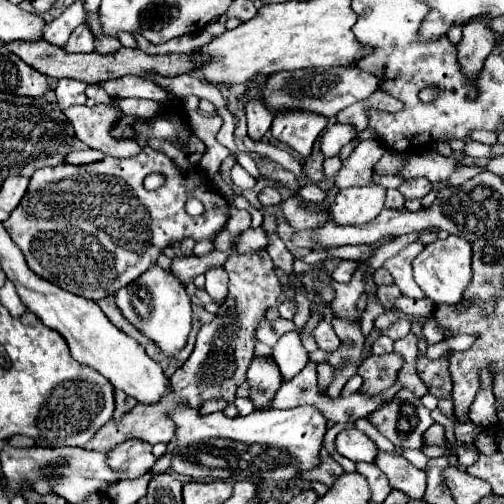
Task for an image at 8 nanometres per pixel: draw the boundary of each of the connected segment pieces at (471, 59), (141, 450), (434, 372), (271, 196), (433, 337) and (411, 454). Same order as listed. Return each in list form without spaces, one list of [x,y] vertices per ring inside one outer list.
[[[469,22],[463,30],[463,40],[457,46],[457,60],[461,66],[461,74],[465,74],[467,82],[475,82],[479,76],[485,58],[491,54],[495,46],[495,36],[485,22]]]
[[[131,438],[111,448],[109,452],[105,452],[105,456],[107,456],[105,460],[107,466],[119,474],[119,480],[141,478],[157,462],[155,456],[151,454],[151,444],[139,438]]]
[[[443,354],[435,360],[429,358],[417,358],[417,374],[419,378],[425,382],[425,386],[429,388],[429,394],[433,394],[435,398],[449,398],[451,396],[451,374],[449,374],[449,354]]]
[[[263,188],[257,198],[259,198],[261,206],[277,206],[283,200],[281,194],[275,188]]]
[[[429,316],[429,322],[423,326],[423,336],[425,336],[425,342],[427,342],[427,346],[429,344],[437,344],[437,342],[441,342],[443,340],[443,336],[437,332],[437,326],[435,326],[437,322],[435,322],[435,318],[433,316]]]
[[[403,450],[401,454],[403,454],[415,468],[419,468],[419,470],[423,470],[423,468],[427,466],[427,460],[429,460],[429,458],[427,458],[421,450]]]

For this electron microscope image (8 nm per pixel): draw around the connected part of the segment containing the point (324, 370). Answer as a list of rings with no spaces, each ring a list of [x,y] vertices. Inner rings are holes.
[[[321,362],[317,368],[317,374],[319,374],[319,392],[325,394],[331,384],[331,378],[333,378],[333,368],[327,362]]]

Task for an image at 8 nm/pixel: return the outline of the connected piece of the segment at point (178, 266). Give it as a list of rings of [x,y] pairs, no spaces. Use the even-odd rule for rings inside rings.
[[[213,250],[205,256],[187,256],[187,258],[173,258],[173,264],[171,264],[171,270],[181,276],[181,282],[185,284],[191,284],[195,276],[199,274],[205,274],[209,268],[215,266],[215,262],[221,262],[221,266],[227,262],[229,254],[227,252],[221,252],[221,250]]]

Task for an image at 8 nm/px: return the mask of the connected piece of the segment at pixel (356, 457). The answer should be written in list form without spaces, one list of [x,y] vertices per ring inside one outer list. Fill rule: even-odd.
[[[347,428],[341,430],[335,438],[337,452],[349,458],[351,462],[375,462],[377,458],[377,444],[357,428]]]

